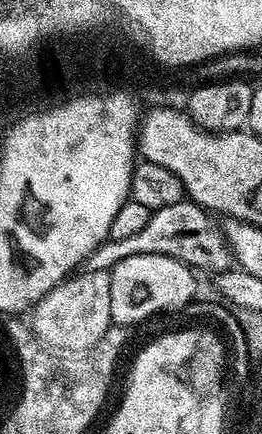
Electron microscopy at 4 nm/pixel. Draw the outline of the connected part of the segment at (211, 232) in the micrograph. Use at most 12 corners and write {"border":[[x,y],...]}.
{"border":[[185,198],[153,211],[131,237],[108,239],[84,261],[111,271],[137,254],[196,270],[234,262],[223,229]]}

